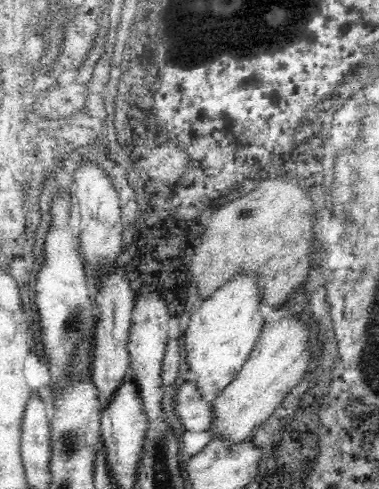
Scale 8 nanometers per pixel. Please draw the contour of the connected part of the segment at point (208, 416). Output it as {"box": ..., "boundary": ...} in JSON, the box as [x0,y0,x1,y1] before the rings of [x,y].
{"box":[173,381,215,432],"boundary":[[[185,381],[178,385],[177,392],[173,396],[173,410],[179,422],[187,432],[209,430],[215,422],[215,411],[211,410],[213,401],[201,398],[193,381]]]}

